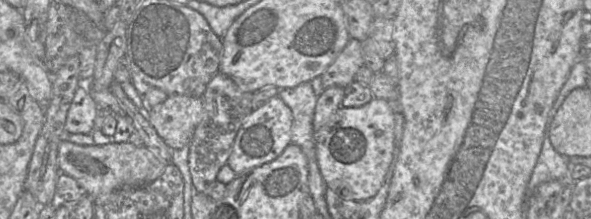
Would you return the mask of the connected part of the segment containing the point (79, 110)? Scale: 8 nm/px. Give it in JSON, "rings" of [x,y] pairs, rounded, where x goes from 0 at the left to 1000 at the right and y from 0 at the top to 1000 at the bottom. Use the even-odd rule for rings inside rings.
{"rings":[[[134,352],[134,397],[115,498],[108,575],[113,607],[156,616],[168,493],[152,434],[154,365],[137,365]]]}

